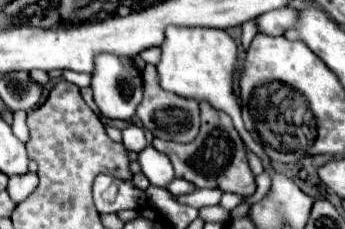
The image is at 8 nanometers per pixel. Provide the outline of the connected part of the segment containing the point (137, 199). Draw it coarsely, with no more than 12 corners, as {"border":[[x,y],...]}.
{"border":[[98,175],[94,203],[100,213],[138,209],[146,193],[132,181]]}

